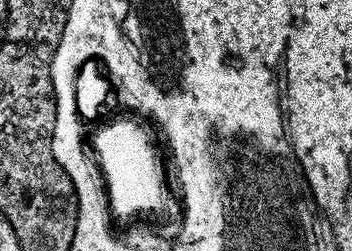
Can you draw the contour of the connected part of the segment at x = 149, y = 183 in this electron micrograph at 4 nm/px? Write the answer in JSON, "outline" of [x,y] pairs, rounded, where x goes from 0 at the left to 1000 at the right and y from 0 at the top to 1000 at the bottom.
{"outline":[[[321,486],[287,502],[281,526],[261,546],[259,582],[270,590],[264,606],[301,729],[301,777],[310,789],[313,841],[330,873],[352,876],[369,853],[401,833],[440,833],[446,825],[449,781],[455,777],[452,685],[457,661],[443,637],[443,622],[432,614],[432,594],[420,582],[412,530],[401,526],[384,486]]]}

